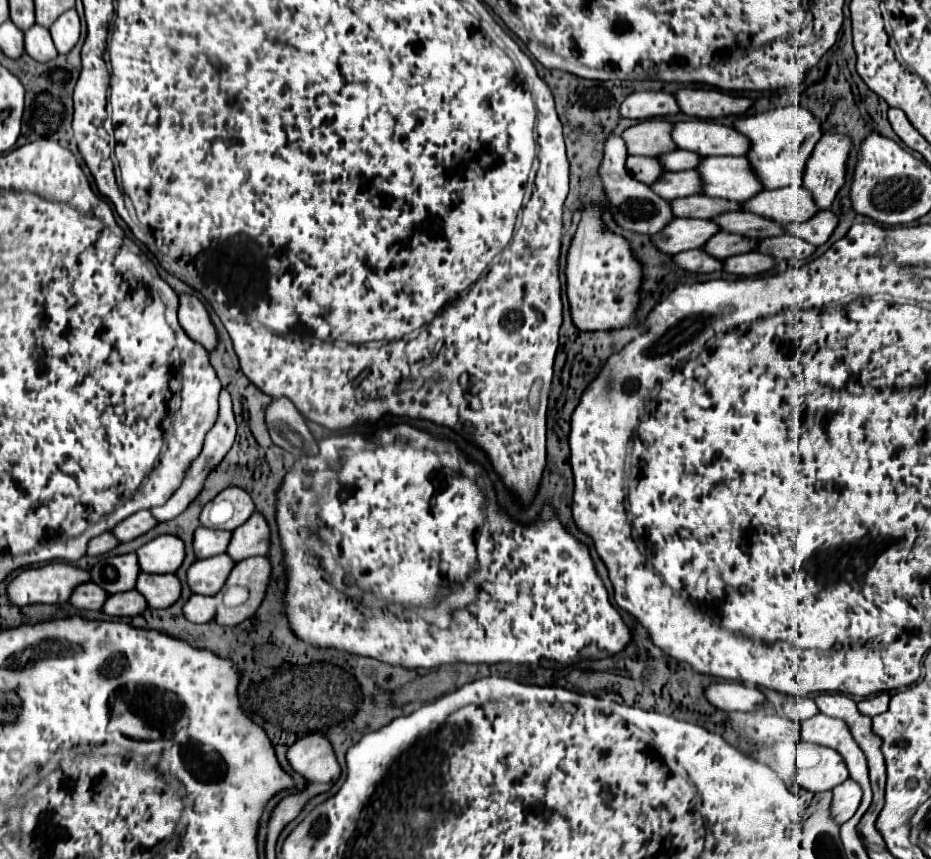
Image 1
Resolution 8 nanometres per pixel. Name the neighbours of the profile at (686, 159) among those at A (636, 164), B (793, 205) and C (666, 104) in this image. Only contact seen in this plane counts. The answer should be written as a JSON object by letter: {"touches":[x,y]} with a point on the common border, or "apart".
{"A":{"touches":[661,163]},"B":"apart","C":"apart"}

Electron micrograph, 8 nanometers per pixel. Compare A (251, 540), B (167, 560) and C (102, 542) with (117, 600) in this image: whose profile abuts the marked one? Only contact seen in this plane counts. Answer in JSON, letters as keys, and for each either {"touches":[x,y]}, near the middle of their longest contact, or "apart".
{"A":"apart","B":"apart","C":"apart"}

